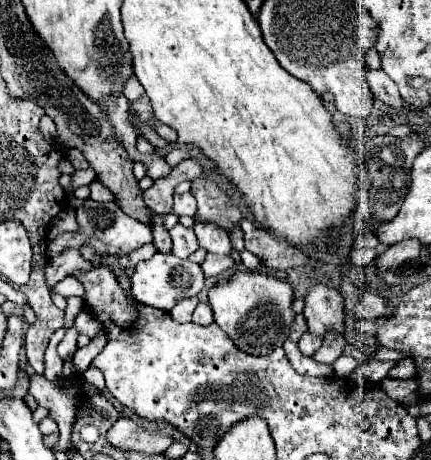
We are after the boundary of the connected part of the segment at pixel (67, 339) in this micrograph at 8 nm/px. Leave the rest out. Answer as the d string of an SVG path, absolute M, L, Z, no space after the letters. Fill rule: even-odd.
M70 327L70 329L66 331L66 335L64 335L64 339L62 339L62 341L58 343L58 347L56 347L62 361L66 361L68 357L74 355L74 351L76 351L76 339L78 339L78 331L76 331L74 327Z

